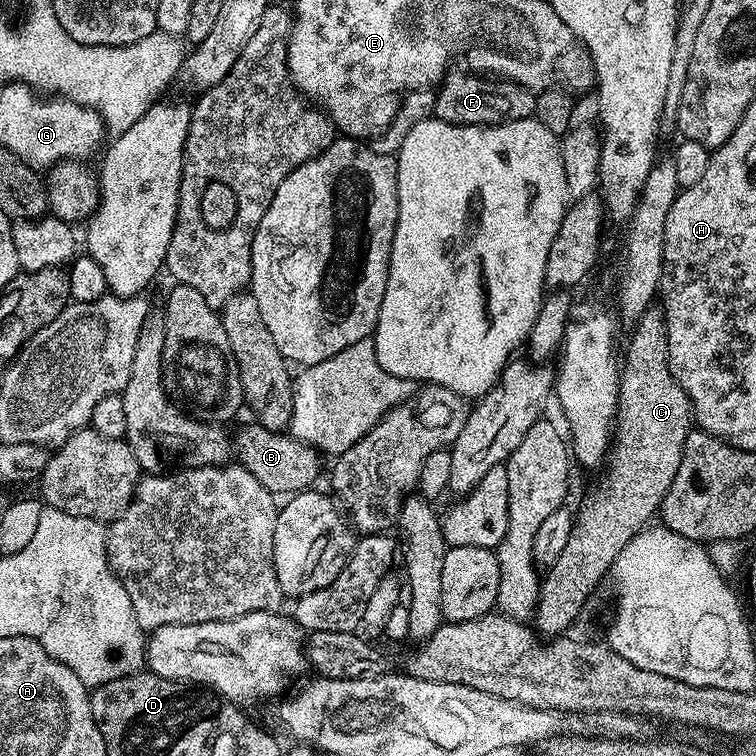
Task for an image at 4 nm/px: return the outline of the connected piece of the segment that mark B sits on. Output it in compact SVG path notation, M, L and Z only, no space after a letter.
M249 422L237 436L234 436L235 459L266 486L273 494L295 494L309 491L320 476L321 453L303 440L296 439L287 431L271 432L260 424Z

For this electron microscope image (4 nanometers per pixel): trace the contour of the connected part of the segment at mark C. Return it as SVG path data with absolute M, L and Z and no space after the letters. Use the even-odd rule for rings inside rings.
M651 306L634 322L636 328L628 340L628 349L622 352L620 370L620 402L616 414L614 443L603 469L604 481L593 500L581 506L575 517L572 533L566 541L562 554L543 573L540 594L536 609L539 612L581 612L585 611L584 603L596 586L611 573L612 564L622 553L624 547L641 531L649 527L651 516L655 517L660 504L666 498L666 490L670 490L670 482L674 482L674 474L678 474L678 464L682 462L682 450L690 433L694 431L692 403L678 386L674 374L670 374L668 365L668 335L664 321L664 309Z

